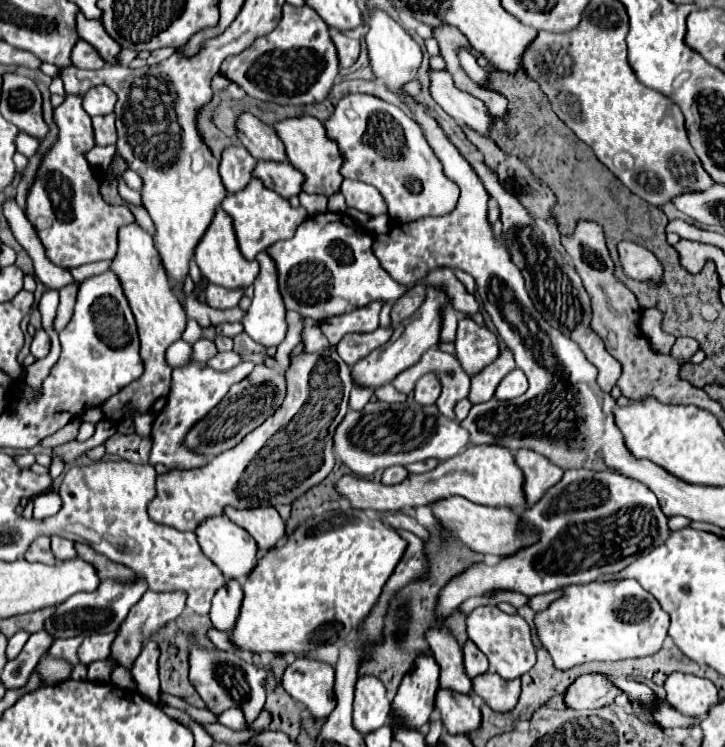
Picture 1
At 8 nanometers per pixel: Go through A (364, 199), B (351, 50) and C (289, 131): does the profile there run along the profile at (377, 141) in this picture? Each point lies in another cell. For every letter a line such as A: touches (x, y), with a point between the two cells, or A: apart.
A: touches (371, 186)
B: apart
C: touches (337, 148)

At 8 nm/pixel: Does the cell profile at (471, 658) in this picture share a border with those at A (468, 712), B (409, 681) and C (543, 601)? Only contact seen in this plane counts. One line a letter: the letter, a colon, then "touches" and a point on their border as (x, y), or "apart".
A: apart
B: apart
C: apart

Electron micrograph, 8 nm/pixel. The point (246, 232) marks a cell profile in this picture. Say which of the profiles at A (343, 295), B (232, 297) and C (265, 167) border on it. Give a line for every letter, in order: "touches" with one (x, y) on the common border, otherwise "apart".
A: touches (288, 238)
B: apart
C: touches (270, 189)

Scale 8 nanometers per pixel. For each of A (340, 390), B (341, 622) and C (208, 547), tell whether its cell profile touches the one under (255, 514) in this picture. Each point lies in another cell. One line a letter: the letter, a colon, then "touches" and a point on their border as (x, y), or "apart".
A: touches (245, 507)
B: touches (274, 546)
C: touches (244, 529)

